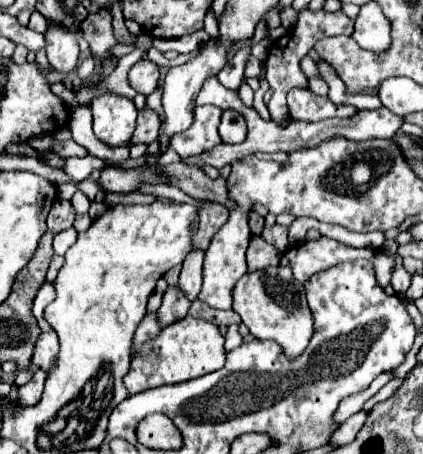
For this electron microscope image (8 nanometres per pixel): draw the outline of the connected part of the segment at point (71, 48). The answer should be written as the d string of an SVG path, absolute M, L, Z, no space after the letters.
M51 24L45 34L45 40L47 40L47 58L53 70L59 74L71 74L77 68L79 60L79 46L75 34L65 32L57 24Z

